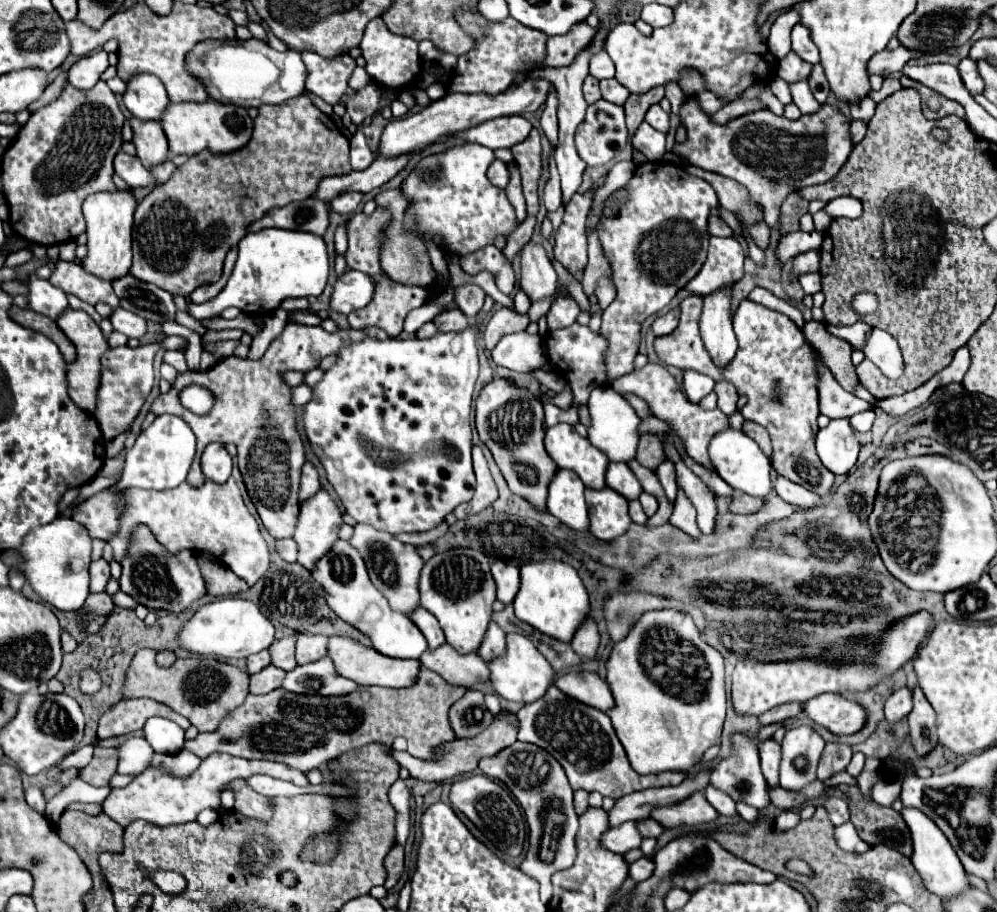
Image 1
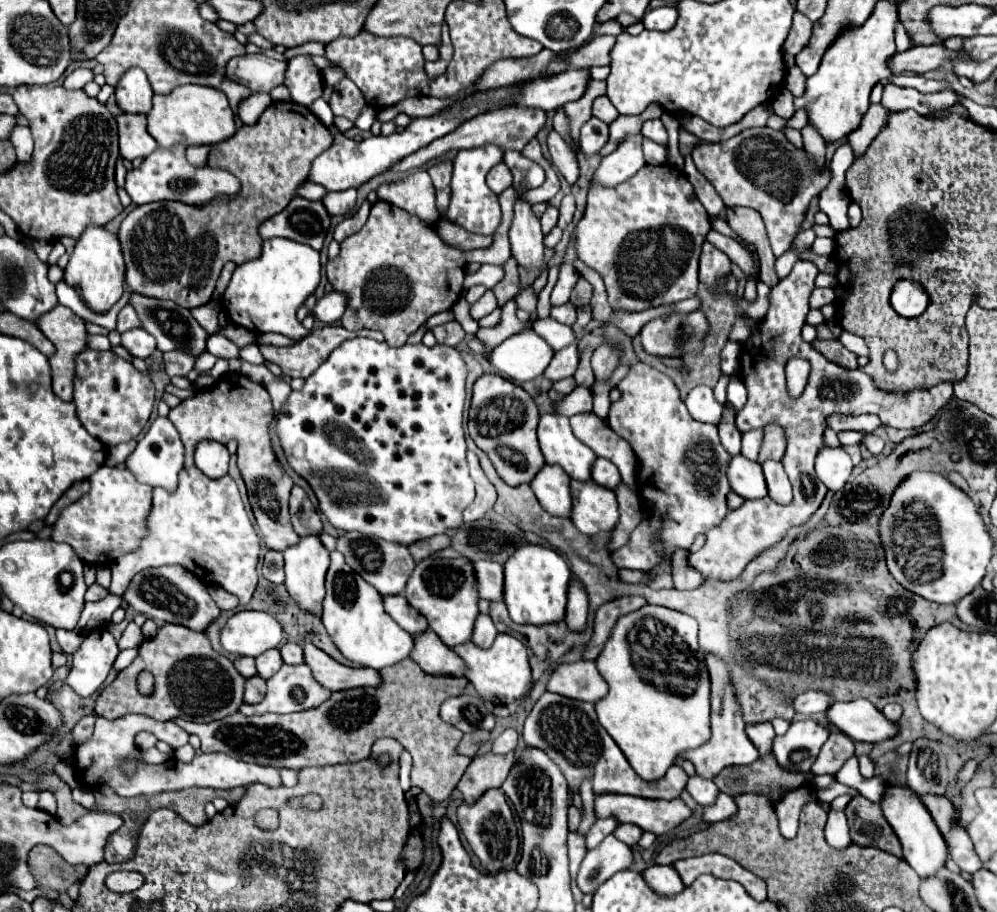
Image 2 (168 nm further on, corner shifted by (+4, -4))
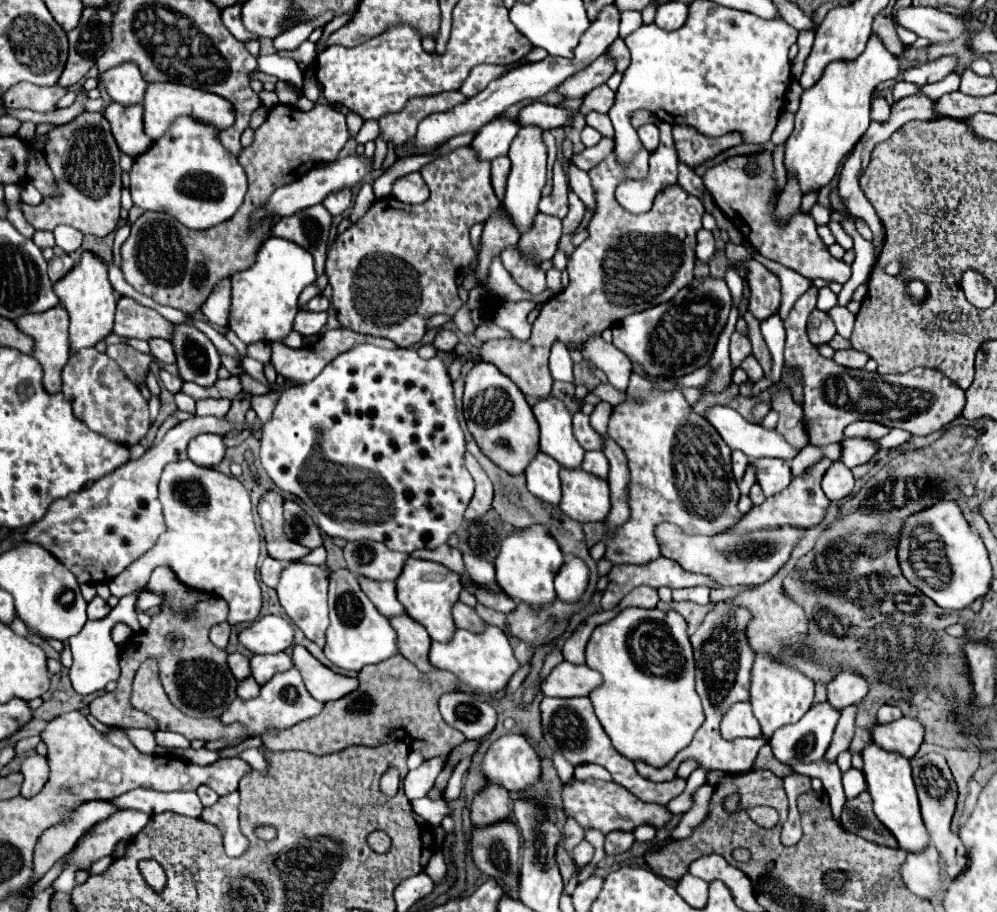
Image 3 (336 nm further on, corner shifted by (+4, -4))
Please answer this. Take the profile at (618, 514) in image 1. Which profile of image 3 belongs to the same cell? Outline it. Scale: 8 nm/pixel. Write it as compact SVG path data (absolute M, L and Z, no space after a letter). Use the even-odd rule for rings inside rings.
M560 470L562 500L560 510L572 520L602 522L610 514L608 482L584 470Z

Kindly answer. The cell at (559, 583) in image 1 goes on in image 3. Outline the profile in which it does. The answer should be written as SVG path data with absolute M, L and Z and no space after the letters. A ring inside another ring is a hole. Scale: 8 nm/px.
M530 526L524 530L516 530L502 542L500 554L494 562L496 566L496 582L498 586L522 604L528 604L534 612L550 606L556 600L554 578L564 564L564 554L556 546L556 540L548 534L544 526Z

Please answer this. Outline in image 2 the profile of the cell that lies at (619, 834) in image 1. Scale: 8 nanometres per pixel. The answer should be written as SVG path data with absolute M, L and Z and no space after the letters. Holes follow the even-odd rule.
M610 834L602 840L602 844L596 850L590 850L584 856L576 884L582 890L582 894L594 894L600 888L600 884L604 884L612 874L630 868L630 864L630 848Z

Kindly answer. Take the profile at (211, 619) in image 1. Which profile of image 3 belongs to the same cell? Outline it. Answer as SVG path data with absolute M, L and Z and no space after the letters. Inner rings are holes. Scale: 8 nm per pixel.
M262 616L238 634L238 642L252 654L274 654L292 646L294 630L282 616Z

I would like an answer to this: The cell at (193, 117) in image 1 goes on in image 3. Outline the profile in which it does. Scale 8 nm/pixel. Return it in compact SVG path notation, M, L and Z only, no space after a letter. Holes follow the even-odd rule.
M170 82L148 84L142 106L144 106L144 130L152 140L162 138L162 134L168 132L168 126L180 116L190 116L190 118L196 118L198 122L206 122L208 126L214 126L218 132L234 124L234 108L228 100L204 90L182 86L182 84L170 84Z

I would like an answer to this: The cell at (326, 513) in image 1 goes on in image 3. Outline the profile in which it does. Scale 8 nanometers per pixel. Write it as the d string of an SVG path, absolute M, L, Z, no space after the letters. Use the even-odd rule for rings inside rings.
M292 560L282 570L280 584L276 586L278 600L286 614L294 620L294 624L306 634L306 638L314 640L318 646L324 646L326 642L326 630L328 630L328 604L326 604L326 592L328 592L328 572L326 566L306 564L300 560Z

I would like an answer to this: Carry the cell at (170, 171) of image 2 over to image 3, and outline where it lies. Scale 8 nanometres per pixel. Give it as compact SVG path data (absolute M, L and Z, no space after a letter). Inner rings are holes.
M188 116L176 118L170 130L160 140L156 140L148 152L140 154L132 164L130 192L132 192L134 204L140 206L142 210L170 212L184 226L194 230L206 230L232 218L246 194L246 174L244 174L244 168L238 164L238 160L222 148L216 134L218 132L212 126L196 122Z

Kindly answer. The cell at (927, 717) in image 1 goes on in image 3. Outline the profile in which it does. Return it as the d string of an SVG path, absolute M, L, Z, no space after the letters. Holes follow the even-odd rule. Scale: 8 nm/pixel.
M912 758L910 762L912 762L912 776L914 776L916 790L918 790L918 800L920 800L920 810L922 810L924 824L930 830L932 844L938 848L938 852L942 854L942 858L946 862L946 874L950 878L954 878L966 866L966 858L964 858L966 850L964 850L962 842L950 830L950 820L952 820L952 814L954 814L956 798L958 798L954 778L948 772L948 766L946 766L944 758Z

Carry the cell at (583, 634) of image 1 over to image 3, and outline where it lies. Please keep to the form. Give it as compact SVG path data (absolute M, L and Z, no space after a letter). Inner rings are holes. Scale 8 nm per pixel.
M568 558L556 576L556 594L562 602L574 604L588 586L588 566L580 558Z

